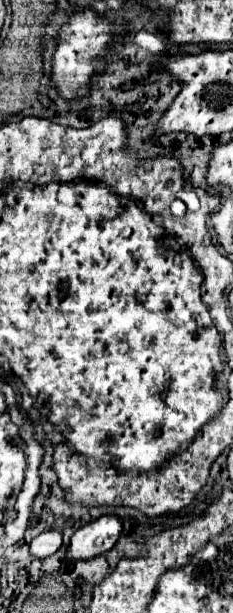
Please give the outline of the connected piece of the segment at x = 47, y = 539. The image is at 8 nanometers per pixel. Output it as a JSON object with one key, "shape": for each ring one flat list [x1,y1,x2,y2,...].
{"shape":[[46,530,30,542,30,552,36,558,46,558,46,556,52,556,60,546,62,546,62,532]]}

